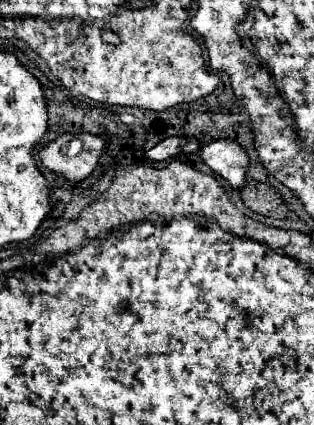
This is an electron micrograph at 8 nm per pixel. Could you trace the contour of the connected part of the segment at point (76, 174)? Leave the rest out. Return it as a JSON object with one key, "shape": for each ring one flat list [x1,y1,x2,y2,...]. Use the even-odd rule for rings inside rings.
{"shape":[[64,133,62,137,58,137,52,143,44,145,40,149,40,153,38,153,40,161,52,173,56,173,56,175,60,175,60,177,64,177,68,181,82,181,84,177,88,177,94,171,94,167,96,167,96,163,100,159,100,153,104,149,104,139,98,137,98,135,80,133,76,137,84,141,84,149,80,151,78,157,66,157,66,155,60,153,60,147,72,139,70,133]]}

